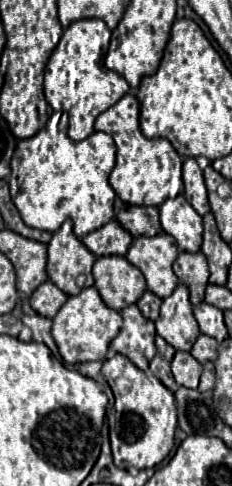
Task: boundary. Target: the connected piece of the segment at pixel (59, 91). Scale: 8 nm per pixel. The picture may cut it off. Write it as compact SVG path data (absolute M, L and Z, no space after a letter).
M97 18L73 22L61 36L44 70L44 94L54 111L69 114L69 138L79 142L93 134L95 118L123 98L131 88L123 76L105 68L111 30Z

